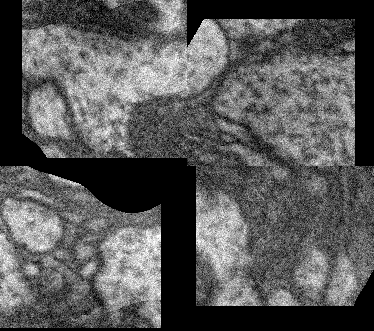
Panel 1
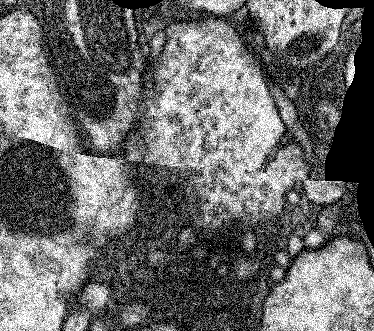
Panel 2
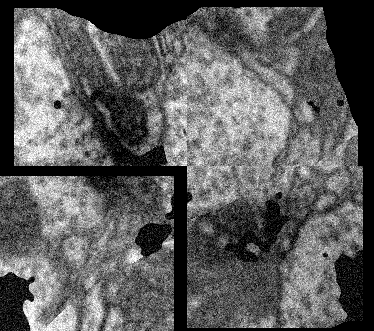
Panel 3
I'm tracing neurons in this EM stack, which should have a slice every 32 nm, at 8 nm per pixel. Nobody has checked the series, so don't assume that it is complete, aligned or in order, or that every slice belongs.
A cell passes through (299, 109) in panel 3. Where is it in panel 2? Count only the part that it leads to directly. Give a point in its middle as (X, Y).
(301, 136)

